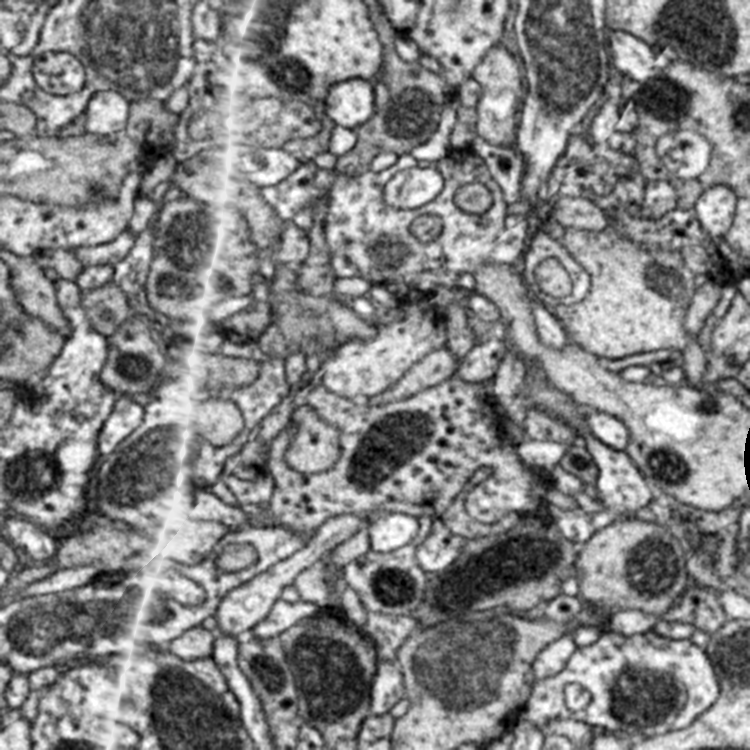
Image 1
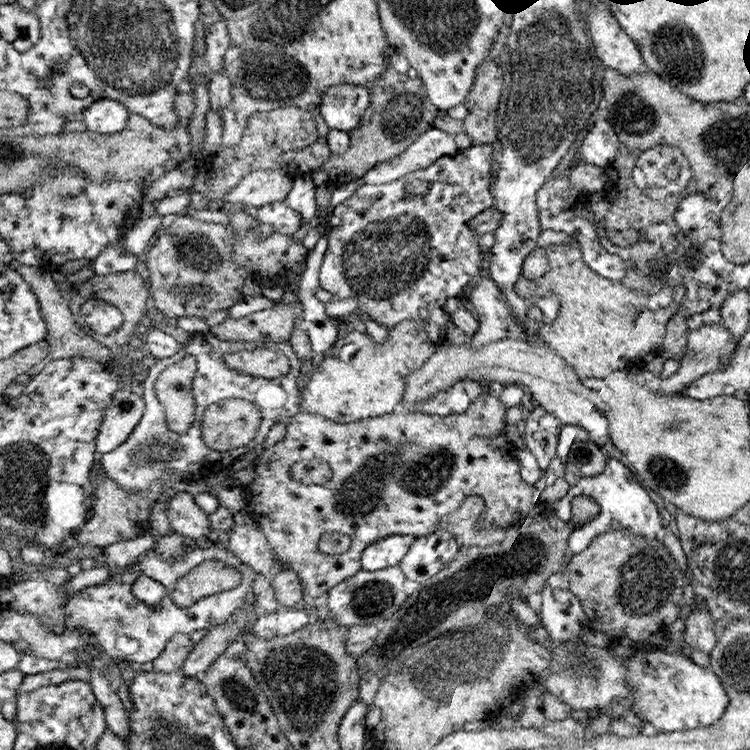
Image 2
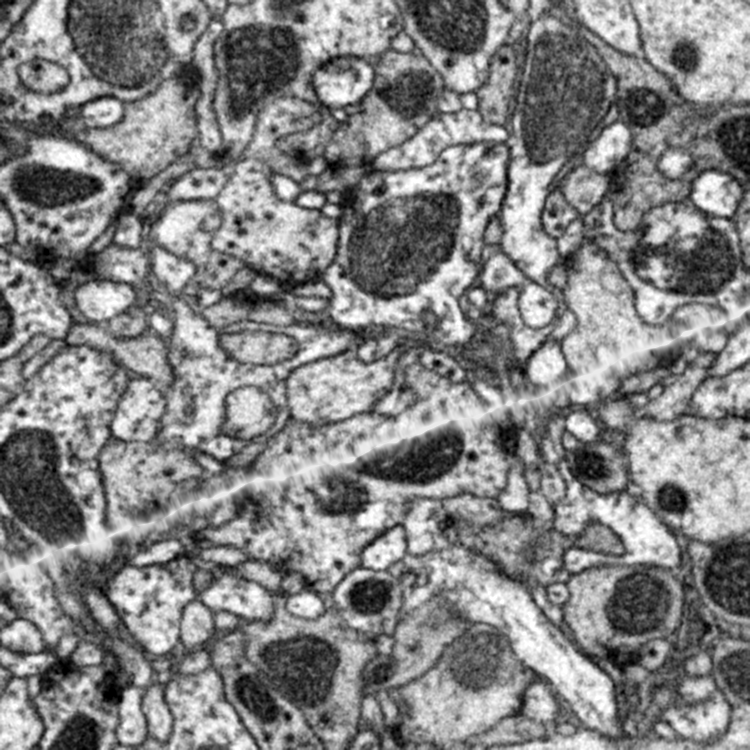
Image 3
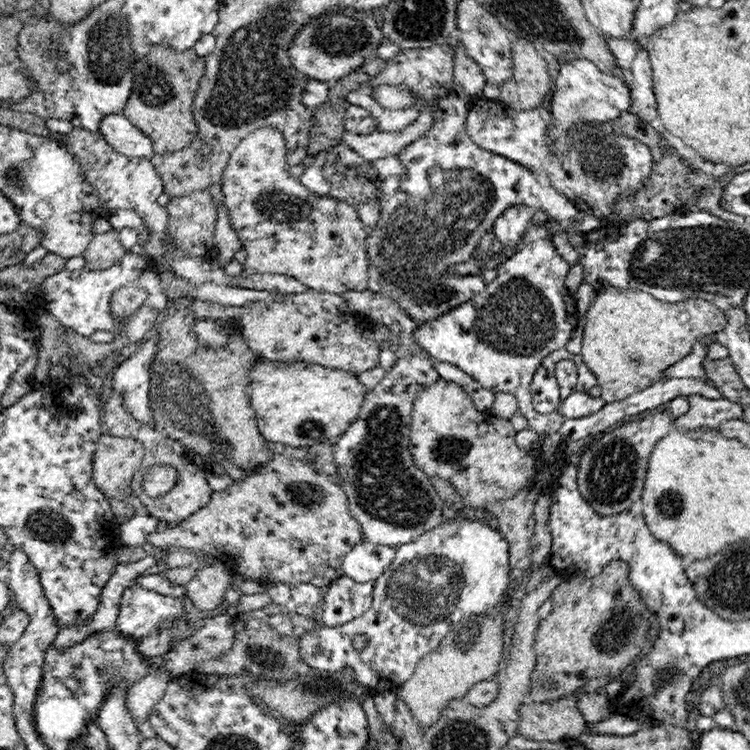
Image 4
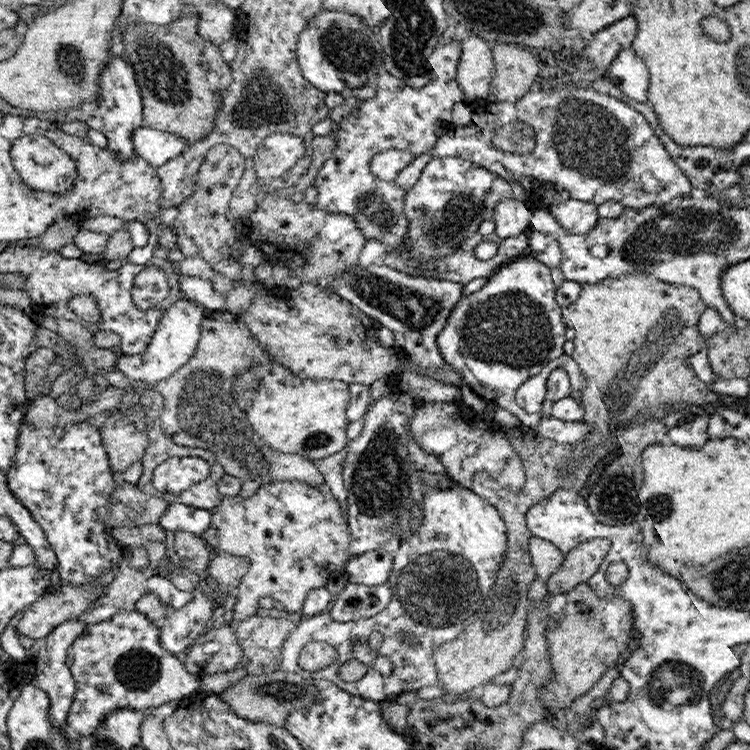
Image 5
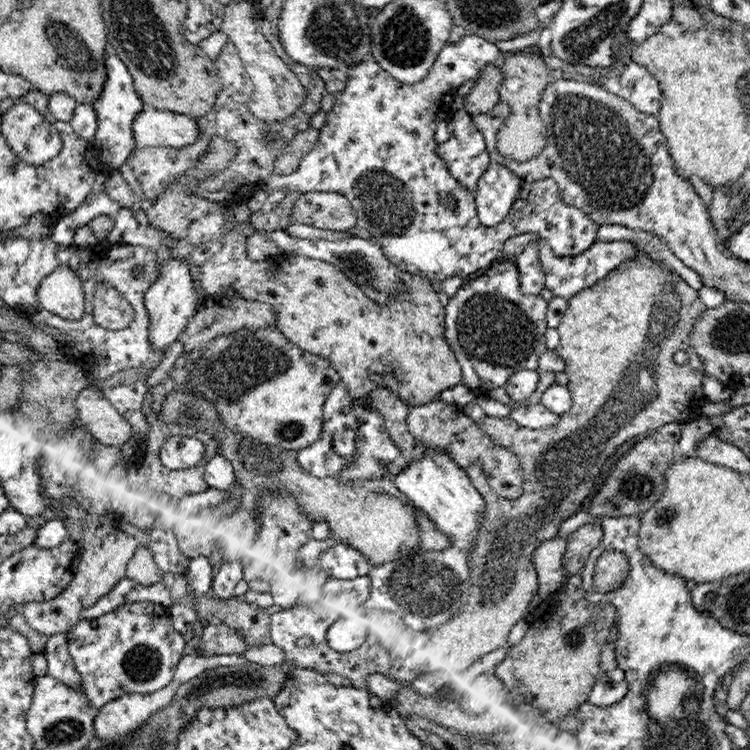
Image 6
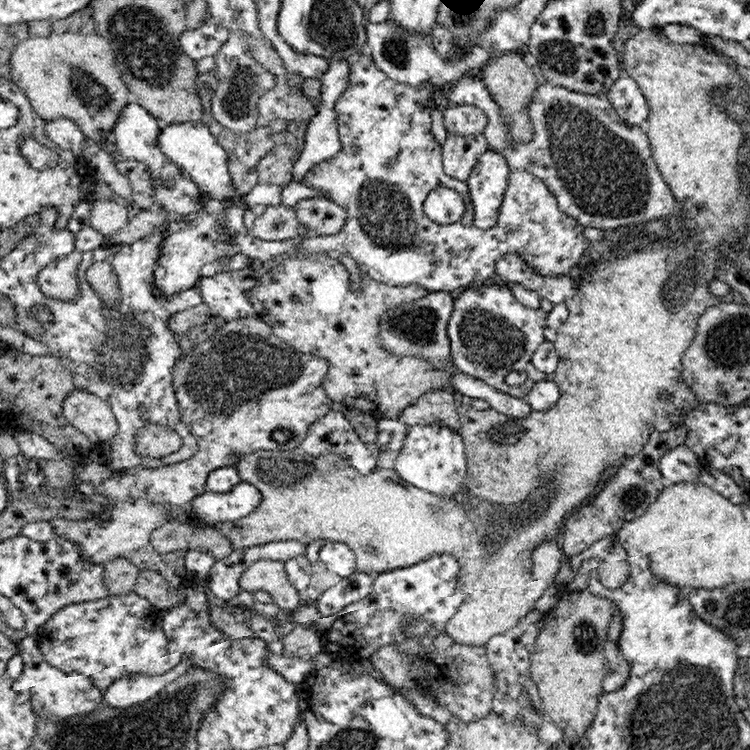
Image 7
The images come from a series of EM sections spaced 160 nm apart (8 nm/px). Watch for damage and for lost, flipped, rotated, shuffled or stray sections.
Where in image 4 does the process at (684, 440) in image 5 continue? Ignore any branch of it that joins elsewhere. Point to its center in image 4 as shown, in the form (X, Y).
(705, 413)

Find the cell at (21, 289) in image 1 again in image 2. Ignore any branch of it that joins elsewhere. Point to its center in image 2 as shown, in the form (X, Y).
(67, 340)

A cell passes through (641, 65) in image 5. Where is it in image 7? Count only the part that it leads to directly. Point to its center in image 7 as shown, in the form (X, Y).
(627, 97)

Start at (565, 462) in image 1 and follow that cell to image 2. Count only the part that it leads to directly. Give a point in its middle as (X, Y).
(590, 459)

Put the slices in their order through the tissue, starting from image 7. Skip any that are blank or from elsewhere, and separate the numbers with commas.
7, 6, 5, 4, 3, 2, 1

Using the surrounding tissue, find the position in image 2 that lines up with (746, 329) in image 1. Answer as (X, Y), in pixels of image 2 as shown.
(732, 329)

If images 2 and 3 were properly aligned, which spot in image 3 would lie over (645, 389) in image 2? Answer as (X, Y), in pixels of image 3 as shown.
(652, 401)

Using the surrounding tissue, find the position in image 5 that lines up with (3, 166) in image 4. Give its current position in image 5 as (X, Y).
(18, 168)

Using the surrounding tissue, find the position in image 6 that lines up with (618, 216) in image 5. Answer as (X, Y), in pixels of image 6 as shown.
(612, 224)

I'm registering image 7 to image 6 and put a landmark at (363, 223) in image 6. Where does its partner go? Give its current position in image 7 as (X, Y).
(352, 232)

